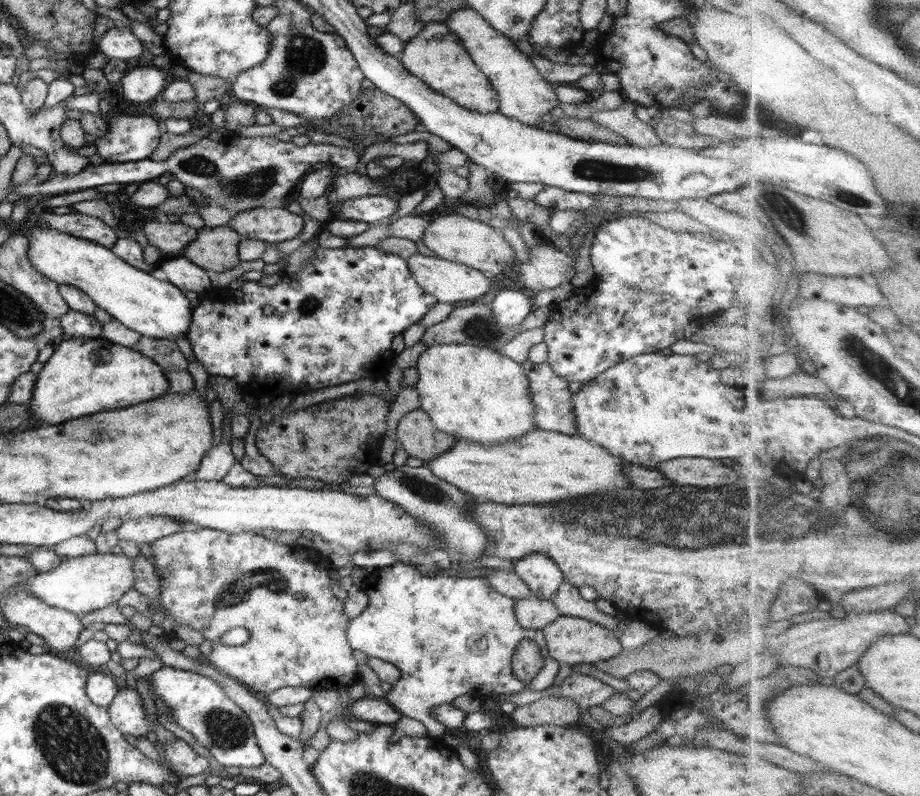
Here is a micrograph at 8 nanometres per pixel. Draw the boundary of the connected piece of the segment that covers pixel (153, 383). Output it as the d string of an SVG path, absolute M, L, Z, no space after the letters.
M102 338L58 339L55 351L37 373L27 406L37 422L60 424L102 410L129 407L164 396L169 382L163 368L131 347Z

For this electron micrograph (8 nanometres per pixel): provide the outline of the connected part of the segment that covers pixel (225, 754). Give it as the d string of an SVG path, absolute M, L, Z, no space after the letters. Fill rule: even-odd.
M166 665L149 677L153 694L169 706L173 722L210 751L215 766L256 768L266 763L265 756L256 743L254 728L248 715L225 695L222 686L215 680L203 674Z

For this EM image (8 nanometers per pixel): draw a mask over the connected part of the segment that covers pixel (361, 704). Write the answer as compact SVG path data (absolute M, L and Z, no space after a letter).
M367 695L352 701L350 710L352 710L352 719L365 720L373 724L391 725L402 718L402 714L385 699Z

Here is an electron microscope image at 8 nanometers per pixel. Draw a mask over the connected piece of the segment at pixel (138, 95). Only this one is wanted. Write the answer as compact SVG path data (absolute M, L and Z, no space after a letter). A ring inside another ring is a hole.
M147 64L131 68L119 81L123 97L142 104L160 96L166 86L166 74L161 68Z

